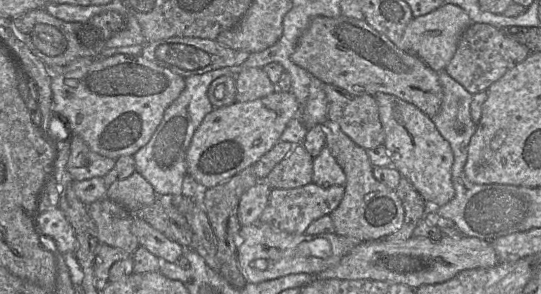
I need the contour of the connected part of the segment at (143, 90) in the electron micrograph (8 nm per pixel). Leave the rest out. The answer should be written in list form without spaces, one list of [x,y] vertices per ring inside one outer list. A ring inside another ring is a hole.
[[[115,54],[94,59],[89,66],[53,75],[53,111],[70,125],[89,148],[105,157],[133,155],[146,145],[168,106],[185,88],[185,78],[144,58]]]

